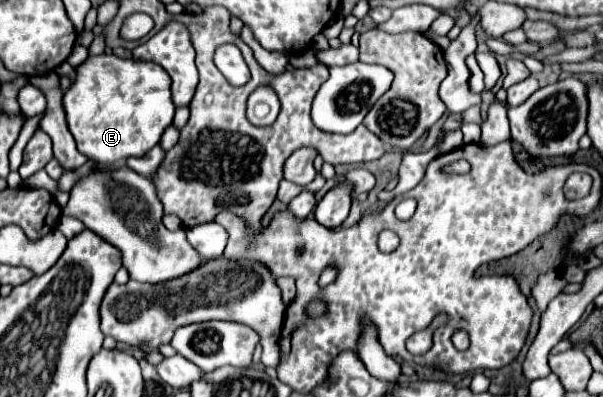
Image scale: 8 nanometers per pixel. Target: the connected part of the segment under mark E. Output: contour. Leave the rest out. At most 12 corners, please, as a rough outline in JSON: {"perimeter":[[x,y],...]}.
{"perimeter":[[91,55],[63,109],[107,167],[143,157],[173,121],[155,63]]}

